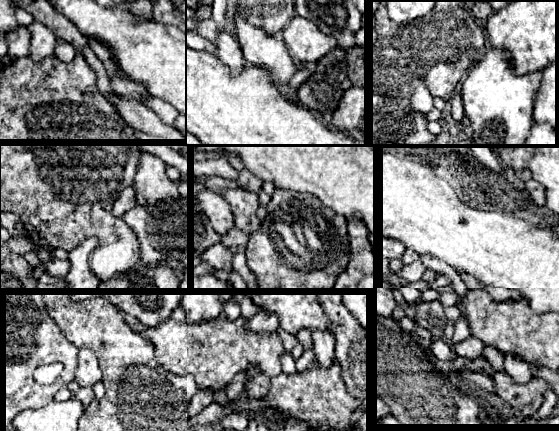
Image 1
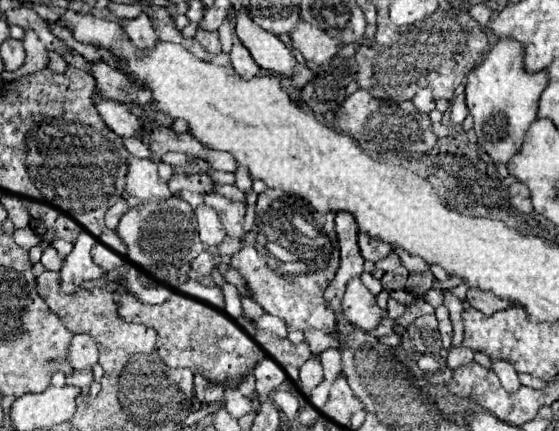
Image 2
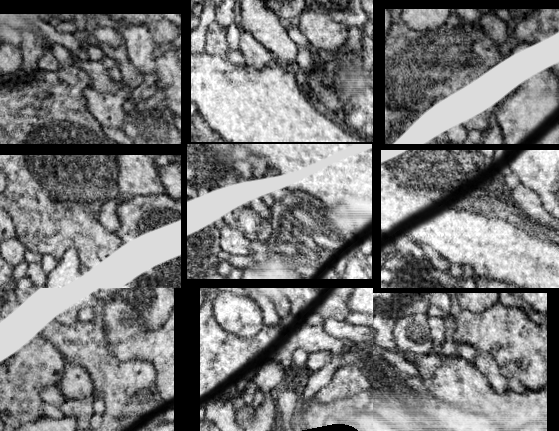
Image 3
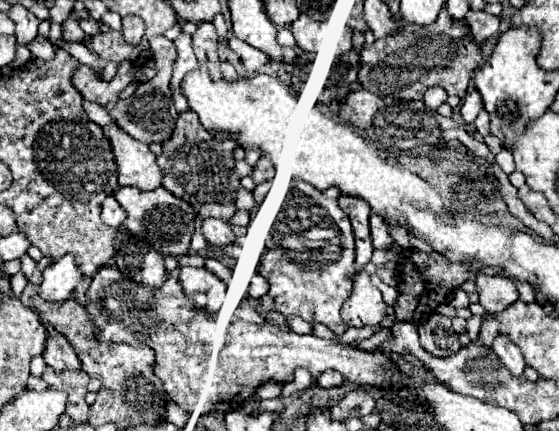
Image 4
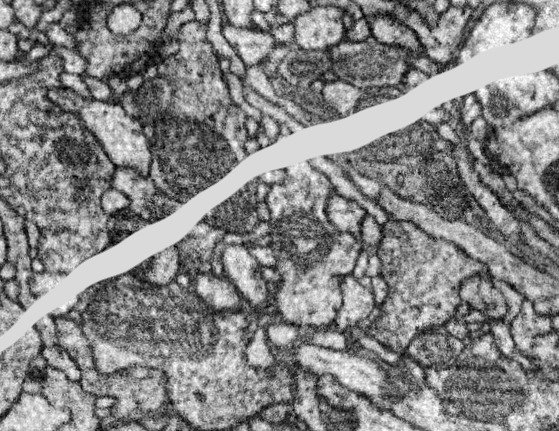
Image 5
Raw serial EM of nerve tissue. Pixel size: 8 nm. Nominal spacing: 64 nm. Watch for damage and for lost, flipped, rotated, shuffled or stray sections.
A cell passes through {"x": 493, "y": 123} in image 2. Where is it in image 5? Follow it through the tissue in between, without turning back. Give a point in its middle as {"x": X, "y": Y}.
{"x": 514, "y": 83}

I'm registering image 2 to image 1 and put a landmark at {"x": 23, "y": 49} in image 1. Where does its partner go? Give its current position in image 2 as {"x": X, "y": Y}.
{"x": 20, "y": 63}

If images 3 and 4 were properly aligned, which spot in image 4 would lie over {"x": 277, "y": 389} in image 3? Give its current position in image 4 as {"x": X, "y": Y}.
{"x": 279, "y": 402}

